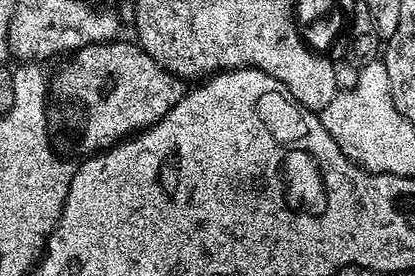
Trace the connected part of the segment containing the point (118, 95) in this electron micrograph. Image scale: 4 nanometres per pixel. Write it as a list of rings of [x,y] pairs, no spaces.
[[[115,41],[113,43],[93,43],[87,47],[79,47],[65,60],[66,64],[59,69],[58,72],[53,72],[52,78],[48,83],[48,122],[55,132],[62,134],[62,139],[66,143],[74,142],[80,150],[86,151],[82,153],[97,153],[105,151],[107,147],[113,147],[116,143],[121,143],[124,139],[129,139],[138,134],[139,131],[144,131],[153,123],[158,123],[163,117],[170,112],[176,105],[176,101],[180,101],[186,96],[188,83],[181,75],[174,75],[171,71],[166,71],[156,61],[152,61],[152,57],[148,57],[148,53],[138,46],[137,42],[122,43],[123,41]]]

